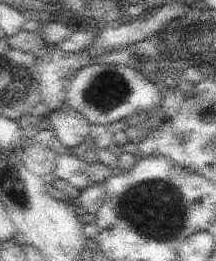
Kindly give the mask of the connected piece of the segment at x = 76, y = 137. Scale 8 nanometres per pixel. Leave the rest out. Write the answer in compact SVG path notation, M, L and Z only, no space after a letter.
M67 102L50 113L50 125L54 135L68 149L77 148L87 136L91 136L89 119Z

